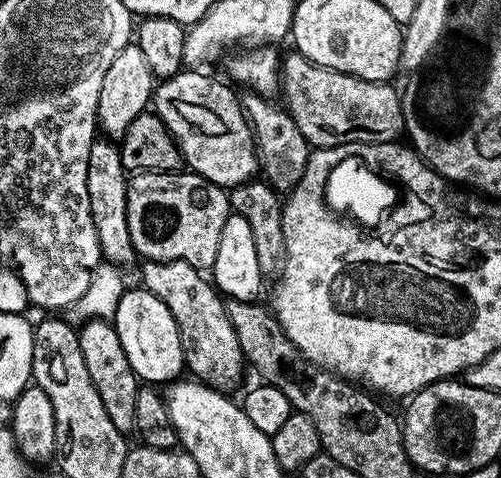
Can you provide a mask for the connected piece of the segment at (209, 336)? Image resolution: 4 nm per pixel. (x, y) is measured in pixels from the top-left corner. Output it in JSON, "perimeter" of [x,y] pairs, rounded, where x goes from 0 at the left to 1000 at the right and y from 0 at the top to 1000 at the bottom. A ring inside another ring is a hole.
{"perimeter":[[[347,542],[335,550],[287,548],[283,598],[305,613],[331,642],[337,655],[345,655],[345,672],[353,672],[353,688],[361,705],[365,724],[365,757],[375,778],[383,776],[383,787],[395,789],[403,799],[447,820],[459,820],[459,810],[469,810],[477,801],[477,791],[485,785],[489,753],[481,738],[481,722],[473,718],[473,697],[453,661],[451,632],[441,623],[439,611],[431,607],[419,590],[403,584],[399,561],[377,554],[359,542]]]}

